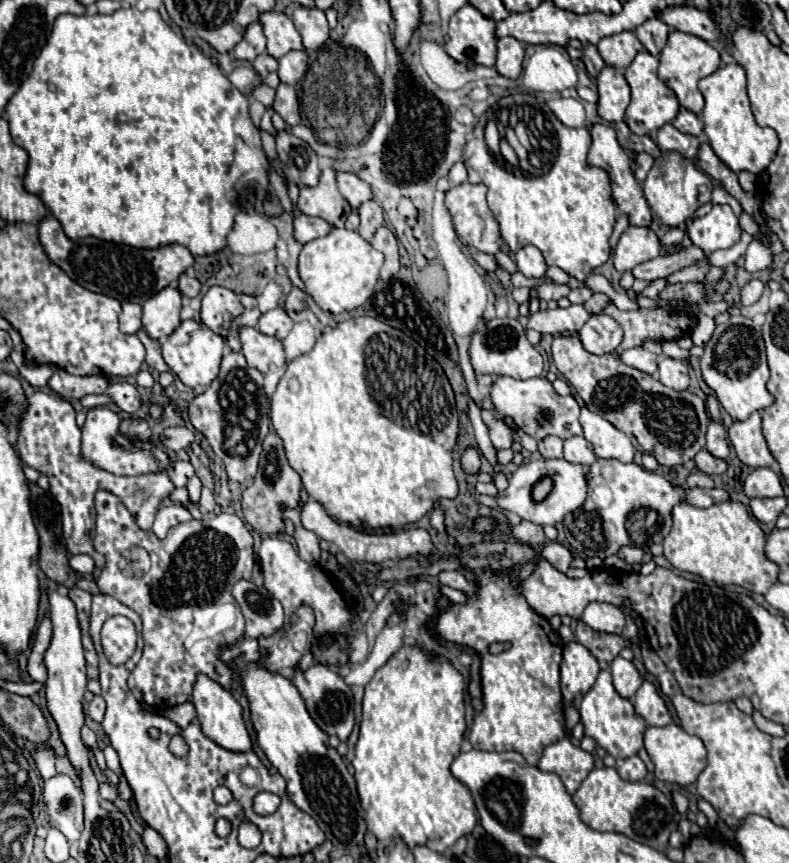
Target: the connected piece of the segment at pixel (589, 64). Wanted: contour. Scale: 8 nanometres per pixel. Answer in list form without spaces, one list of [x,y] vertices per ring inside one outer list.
[[[586,45],[586,47],[584,47],[584,57],[582,57],[582,61],[584,61],[584,65],[586,65],[586,69],[588,69],[588,75],[590,75],[592,79],[596,79],[596,77],[600,75],[602,67],[606,65],[594,45]]]

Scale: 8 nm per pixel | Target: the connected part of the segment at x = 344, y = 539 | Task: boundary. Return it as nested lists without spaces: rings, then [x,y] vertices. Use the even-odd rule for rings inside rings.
[[[308,501],[302,505],[302,525],[308,531],[316,533],[320,539],[334,543],[348,557],[348,561],[364,561],[364,563],[376,563],[378,565],[386,559],[398,559],[398,557],[404,559],[404,557],[410,557],[414,553],[420,553],[420,555],[432,555],[434,553],[434,545],[430,541],[430,535],[424,529],[406,529],[406,531],[396,531],[396,533],[388,533],[388,535],[386,533],[382,533],[382,535],[364,533],[364,531],[358,531],[350,525],[338,523],[316,501]]]

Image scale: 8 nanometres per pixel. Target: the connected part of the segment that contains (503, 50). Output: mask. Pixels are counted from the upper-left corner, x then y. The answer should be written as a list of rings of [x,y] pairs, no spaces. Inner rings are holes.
[[[514,37],[498,39],[498,61],[496,69],[500,75],[508,79],[518,79],[522,73],[524,61],[524,45]]]

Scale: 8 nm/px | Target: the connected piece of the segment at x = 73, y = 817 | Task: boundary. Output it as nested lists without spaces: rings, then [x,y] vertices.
[[[68,775],[44,781],[44,813],[50,827],[56,827],[72,843],[84,831],[84,795]]]

